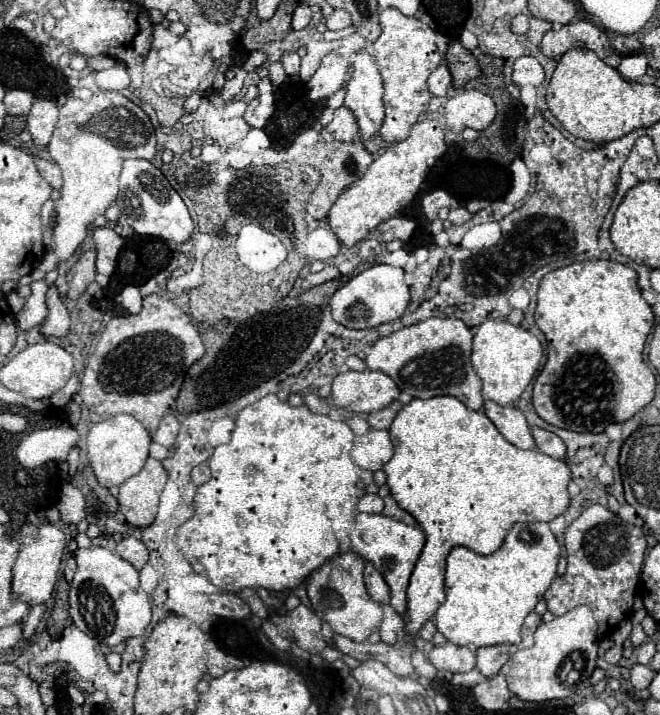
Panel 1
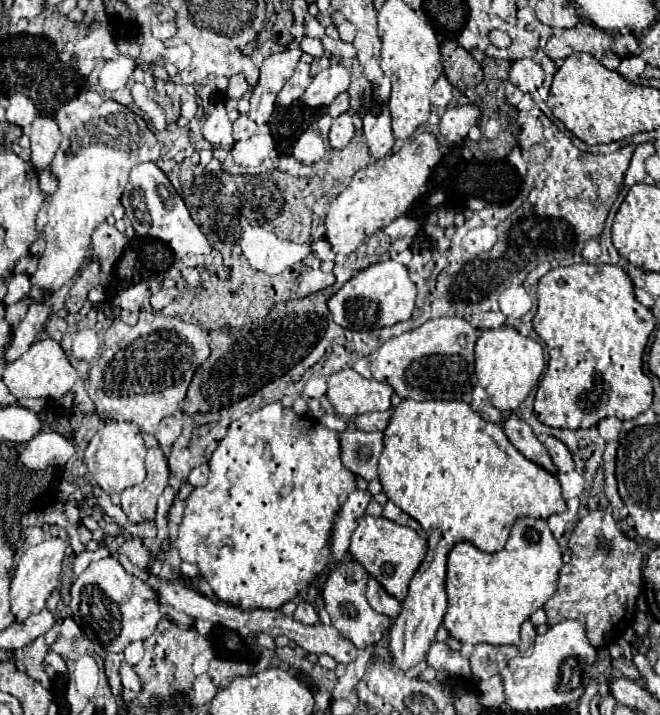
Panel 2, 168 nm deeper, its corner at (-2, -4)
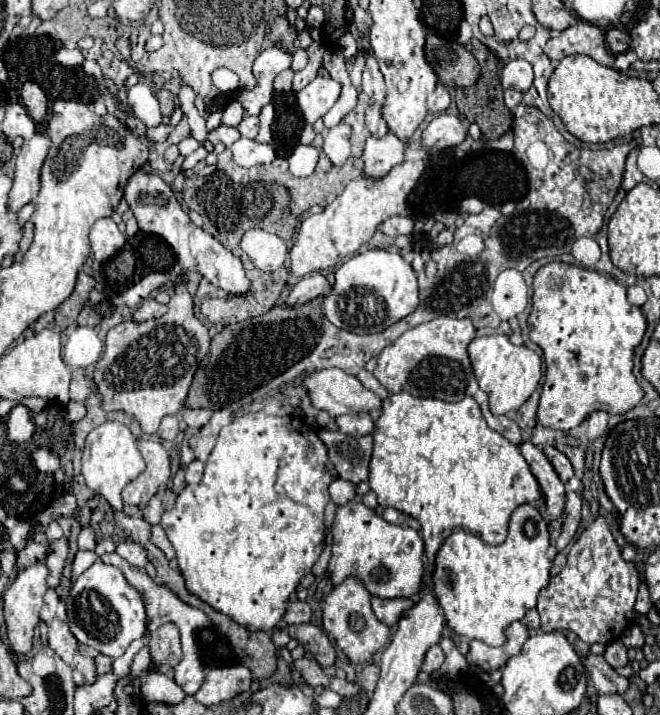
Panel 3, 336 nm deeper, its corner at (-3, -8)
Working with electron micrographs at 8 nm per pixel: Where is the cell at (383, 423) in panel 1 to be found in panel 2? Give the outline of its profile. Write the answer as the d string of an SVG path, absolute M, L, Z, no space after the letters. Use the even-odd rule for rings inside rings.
M366 412L366 414L360 414L352 420L352 424L360 430L384 430L386 424L388 424L388 418L390 418L390 412Z

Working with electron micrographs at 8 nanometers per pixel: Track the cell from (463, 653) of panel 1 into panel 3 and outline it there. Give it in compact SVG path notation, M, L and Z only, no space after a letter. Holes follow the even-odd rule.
M437 644L431 646L429 652L427 652L427 656L425 656L425 662L423 662L423 672L431 674L431 672L439 670L441 664L443 664L443 660L445 660L445 654L443 654L441 646L437 646Z

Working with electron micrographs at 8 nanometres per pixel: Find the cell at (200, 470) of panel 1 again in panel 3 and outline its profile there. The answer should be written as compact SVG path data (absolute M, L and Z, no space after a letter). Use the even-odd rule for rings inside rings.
M193 460L193 462L187 466L187 472L185 472L187 484L197 484L197 482L203 478L203 468L205 468L205 464L203 464L201 460Z

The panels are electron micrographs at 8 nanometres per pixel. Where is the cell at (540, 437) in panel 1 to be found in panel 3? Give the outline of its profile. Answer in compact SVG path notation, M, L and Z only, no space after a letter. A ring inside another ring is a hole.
M545 446L543 452L545 452L545 456L549 458L549 462L553 464L555 472L559 474L559 478L561 478L563 482L567 482L567 480L573 476L573 466L571 466L571 462L567 460L567 456L565 456L563 452L559 452L555 446Z

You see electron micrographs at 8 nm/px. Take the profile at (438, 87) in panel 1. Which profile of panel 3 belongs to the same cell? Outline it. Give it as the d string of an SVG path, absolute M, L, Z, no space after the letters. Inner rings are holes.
M437 84L437 88L427 96L427 108L433 114L441 114L449 108L449 90L443 84Z

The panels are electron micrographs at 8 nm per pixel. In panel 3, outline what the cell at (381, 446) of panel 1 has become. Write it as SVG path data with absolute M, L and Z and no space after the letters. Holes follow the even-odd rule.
M319 430L319 438L325 442L329 450L329 460L343 480L359 484L369 478L373 436L355 438L337 430Z

